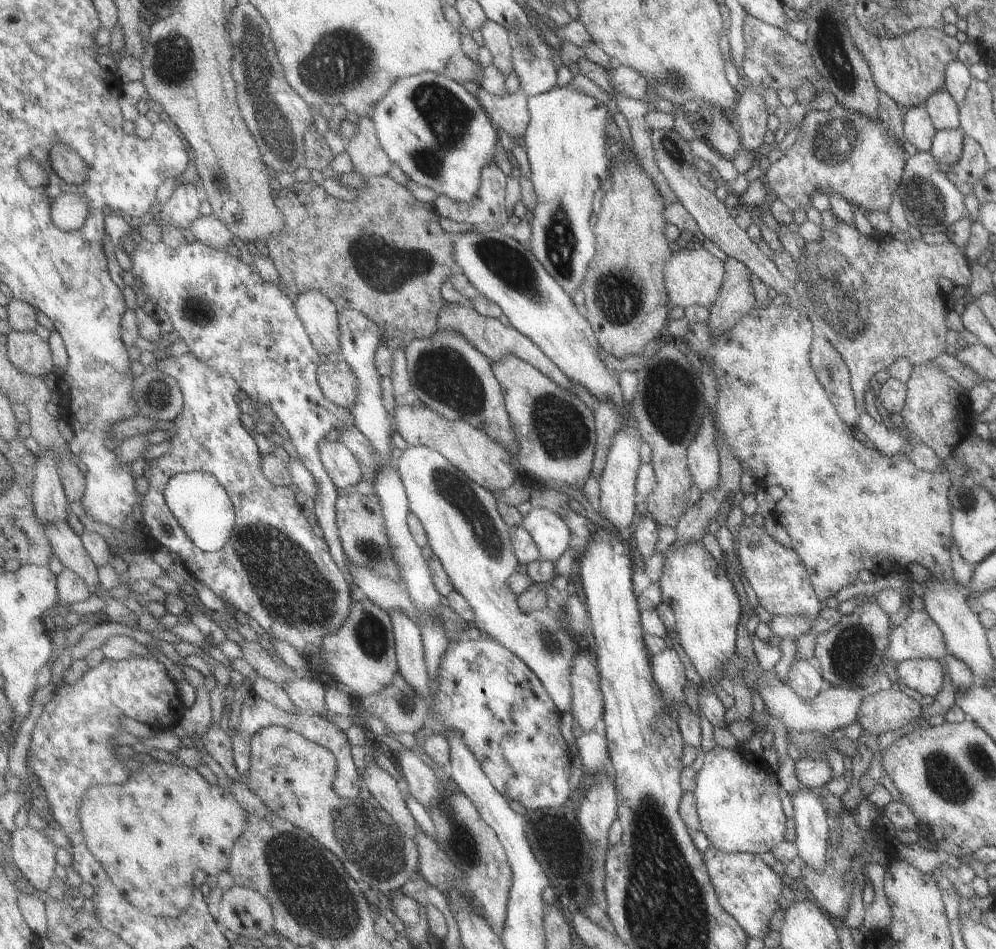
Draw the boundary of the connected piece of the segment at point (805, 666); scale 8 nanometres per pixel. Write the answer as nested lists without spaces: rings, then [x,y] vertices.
[[[795,658],[788,670],[788,686],[804,700],[812,700],[820,692],[823,680],[818,670],[804,658]]]

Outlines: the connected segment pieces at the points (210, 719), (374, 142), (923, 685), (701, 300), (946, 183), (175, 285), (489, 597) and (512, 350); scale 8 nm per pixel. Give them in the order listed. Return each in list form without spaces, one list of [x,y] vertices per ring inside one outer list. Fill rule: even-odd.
[[[204,684],[196,689],[196,693],[198,694],[196,704],[188,708],[181,724],[178,724],[178,726],[174,728],[174,734],[178,734],[180,739],[184,737],[192,738],[193,735],[196,735],[197,738],[204,736],[204,734],[210,730],[210,726],[214,724],[215,716],[213,715],[213,704],[210,688]]]
[[[364,116],[357,122],[358,133],[348,146],[347,153],[355,166],[365,178],[371,176],[386,176],[393,164],[396,164],[385,148],[377,133],[374,119]]]
[[[938,659],[904,660],[898,664],[896,674],[898,674],[900,683],[928,696],[936,696],[946,682],[946,670]]]
[[[683,244],[674,246],[670,258],[664,262],[664,288],[668,300],[682,308],[692,305],[712,308],[724,282],[724,265],[722,260],[703,246],[697,245],[692,250],[688,250]]]
[[[930,151],[917,152],[909,157],[904,164],[899,189],[906,220],[908,220],[910,226],[919,230],[924,238],[930,239],[935,233],[945,233],[954,222],[965,216],[966,209],[963,194],[953,182],[948,180],[946,173],[938,168],[938,162],[930,154]]]
[[[143,239],[138,241],[131,256],[132,272],[135,275],[138,291],[145,292],[150,300],[156,302],[159,310],[165,310],[173,321],[173,326],[180,337],[188,342],[190,351],[194,352],[204,364],[214,368],[224,376],[232,376],[241,384],[245,396],[256,402],[270,406],[284,426],[288,429],[291,442],[297,448],[308,470],[316,478],[320,490],[316,501],[315,514],[325,533],[324,538],[333,549],[334,558],[348,576],[350,584],[355,585],[354,576],[348,570],[350,559],[344,548],[340,525],[338,522],[337,502],[343,491],[338,492],[334,478],[326,470],[322,455],[321,444],[326,436],[334,429],[344,426],[357,426],[356,416],[351,408],[341,407],[331,401],[322,390],[319,381],[321,367],[320,354],[313,343],[309,329],[306,328],[302,317],[298,314],[296,301],[289,293],[282,290],[281,285],[268,282],[265,276],[258,272],[254,265],[246,264],[244,260],[232,256],[226,250],[212,248],[198,240],[188,241],[180,248],[172,248],[166,242]]]
[[[410,446],[403,451],[398,466],[409,493],[412,513],[416,513],[424,523],[429,534],[431,548],[435,556],[442,562],[447,571],[454,590],[464,594],[470,606],[474,608],[474,628],[481,630],[485,636],[497,640],[504,648],[510,649],[537,674],[546,692],[550,695],[555,708],[563,712],[570,712],[572,704],[572,684],[570,675],[580,648],[575,639],[564,630],[561,618],[552,611],[534,610],[522,612],[518,605],[518,596],[509,590],[509,579],[520,570],[521,561],[514,552],[513,541],[510,540],[510,527],[502,520],[498,512],[498,500],[489,489],[482,488],[471,476],[461,468],[452,464],[442,452],[429,446]]]
[[[447,303],[440,312],[441,329],[443,330],[458,330],[462,336],[466,336],[474,348],[478,348],[478,352],[482,352],[484,356],[489,357],[492,362],[504,358],[504,356],[514,355],[520,360],[524,360],[537,368],[542,374],[545,374],[560,386],[560,388],[566,388],[566,390],[572,391],[572,383],[569,378],[563,374],[563,372],[548,359],[547,356],[538,348],[537,344],[534,344],[529,337],[524,336],[518,329],[512,326],[505,326],[498,319],[488,318],[478,314],[474,308],[467,308],[466,306],[458,303]]]

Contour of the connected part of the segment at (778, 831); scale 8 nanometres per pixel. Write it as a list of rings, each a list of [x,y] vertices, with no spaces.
[[[716,745],[704,753],[702,768],[696,775],[694,806],[700,820],[700,832],[706,834],[711,846],[722,852],[750,852],[759,854],[769,852],[784,841],[786,832],[786,815],[780,802],[780,784],[770,766],[762,758],[743,748],[722,748]]]

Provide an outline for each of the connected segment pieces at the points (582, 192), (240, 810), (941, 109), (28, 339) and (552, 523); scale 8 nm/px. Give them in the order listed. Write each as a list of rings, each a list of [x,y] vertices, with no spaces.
[[[573,83],[563,87],[554,86],[552,90],[527,97],[527,110],[529,123],[523,137],[530,164],[529,179],[536,194],[536,208],[532,210],[532,220],[529,222],[532,233],[526,245],[537,257],[538,262],[551,275],[557,277],[562,290],[572,295],[581,288],[588,263],[596,254],[596,239],[590,218],[593,213],[594,194],[600,188],[600,184],[610,176],[612,159],[607,149],[606,132],[611,116],[607,106],[593,96],[580,92]]]
[[[162,760],[155,762],[144,762],[142,768],[132,771],[130,780],[122,784],[98,784],[92,786],[86,794],[86,798],[82,800],[82,808],[80,808],[80,820],[82,820],[82,828],[86,834],[86,842],[89,843],[90,850],[94,854],[94,858],[102,861],[102,866],[108,870],[114,884],[120,888],[122,896],[130,901],[130,904],[138,906],[140,910],[153,914],[154,916],[174,917],[182,916],[193,901],[193,894],[197,888],[196,875],[202,870],[206,870],[210,875],[219,876],[222,872],[229,870],[231,860],[233,859],[234,848],[238,841],[246,834],[246,828],[250,826],[248,812],[242,806],[242,803],[233,793],[228,791],[224,786],[212,784],[204,778],[201,769],[195,769],[187,764],[168,764]]]
[[[942,88],[930,94],[924,102],[926,112],[936,130],[959,128],[959,106],[950,96],[950,92]]]
[[[13,330],[8,336],[10,360],[24,374],[43,378],[56,368],[53,349],[49,340],[40,334]]]
[[[532,507],[532,510],[523,516],[521,527],[532,536],[544,560],[556,562],[569,548],[571,530],[566,522],[550,509]]]

